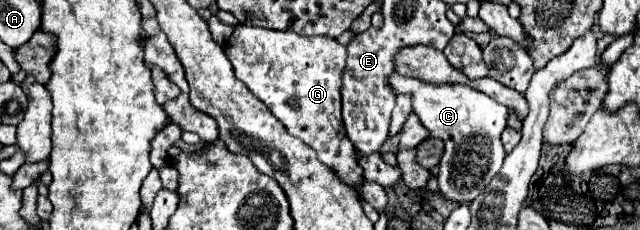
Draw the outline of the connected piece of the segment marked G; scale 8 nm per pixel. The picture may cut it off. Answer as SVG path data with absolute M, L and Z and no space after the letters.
M236 25L224 53L236 77L274 113L286 131L312 147L326 167L358 189L362 169L356 163L356 149L346 139L340 121L340 71L344 71L346 47L332 37L300 37L288 31Z

